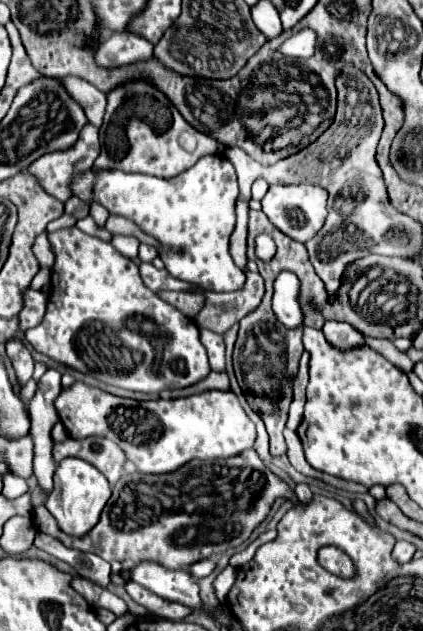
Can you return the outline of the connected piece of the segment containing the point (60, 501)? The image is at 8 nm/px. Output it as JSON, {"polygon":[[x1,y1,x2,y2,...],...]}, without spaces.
{"polygon":[[65,458,57,464,53,474,53,490,47,496,45,508,53,514,59,528,69,536,85,536,97,522,103,506,111,496,111,486,107,478,89,462,81,458]]}

